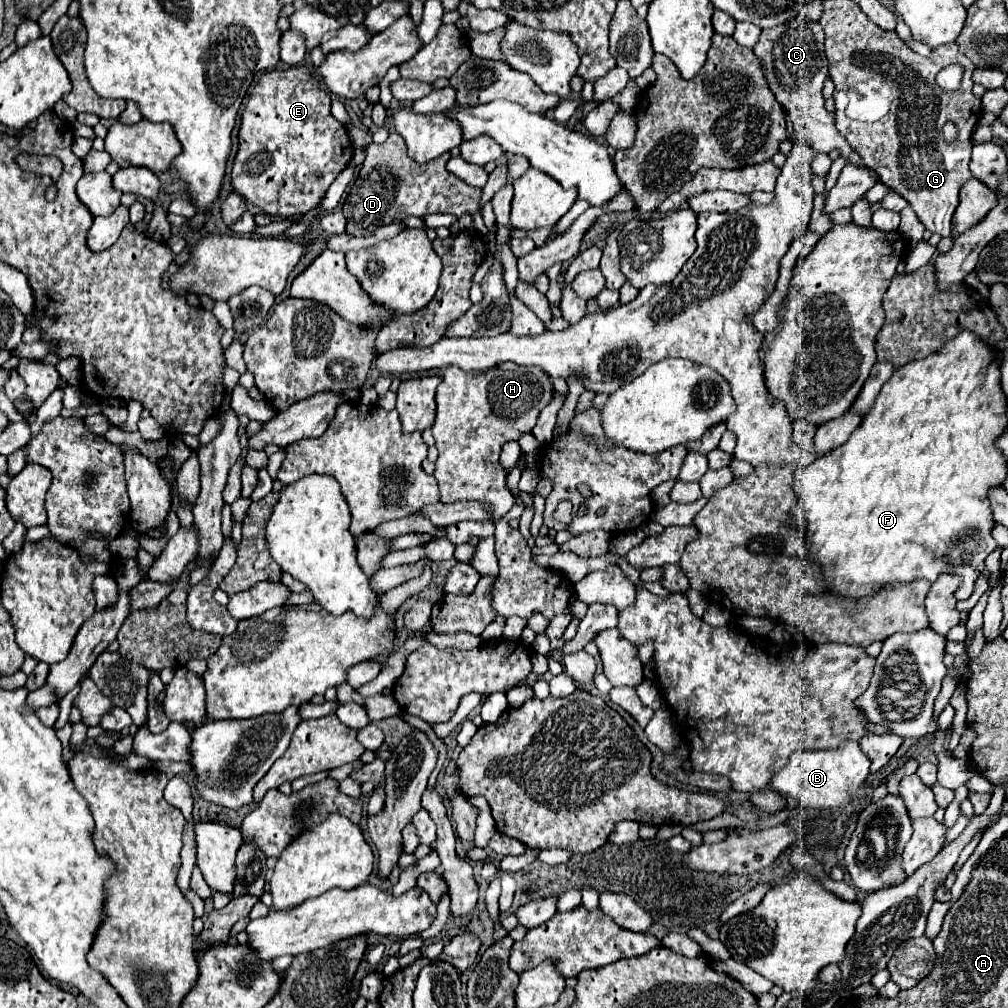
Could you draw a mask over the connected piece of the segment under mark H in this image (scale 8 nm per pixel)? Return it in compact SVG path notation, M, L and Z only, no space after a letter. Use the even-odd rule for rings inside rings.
M501 363L487 371L463 371L459 367L447 367L443 381L437 387L437 417L433 425L435 447L439 449L439 457L435 463L435 479L439 483L439 501L455 503L455 501L483 501L495 507L495 519L505 515L515 499L505 489L505 469L499 463L499 451L507 441L517 441L521 435L531 433L537 421L537 415L545 405L553 399L553 381L551 377L537 367L521 367L515 363Z

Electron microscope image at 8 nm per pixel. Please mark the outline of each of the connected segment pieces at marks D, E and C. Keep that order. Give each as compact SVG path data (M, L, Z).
M395 131L381 145L371 143L367 147L367 157L361 167L361 173L343 205L343 215L347 215L347 233L355 237L367 237L377 227L399 223L401 217L409 215L423 217L429 213L451 213L455 217L461 217L469 213L473 217L477 233L483 233L485 237L489 231L479 213L481 189L469 187L459 177L449 173L445 169L449 157L451 155L441 155L429 163L419 165L407 155L405 141Z
M307 67L263 73L241 115L239 147L231 171L235 191L263 213L283 219L303 217L315 209L353 157L347 127L329 109L329 93Z
M799 17L789 23L779 25L779 27L763 29L753 51L763 63L763 71L769 81L769 89L773 91L775 99L787 111L797 135L819 153L831 153L835 149L851 165L865 167L861 157L839 135L839 131L835 127L835 119L825 109L825 99L821 95L823 83L827 79L827 59L823 53L823 41L825 41L823 27L817 21Z

